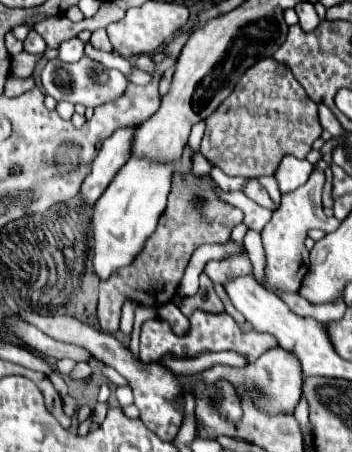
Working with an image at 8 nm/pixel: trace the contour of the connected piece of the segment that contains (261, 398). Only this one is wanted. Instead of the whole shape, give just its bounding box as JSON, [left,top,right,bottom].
[198,347,302,413]

